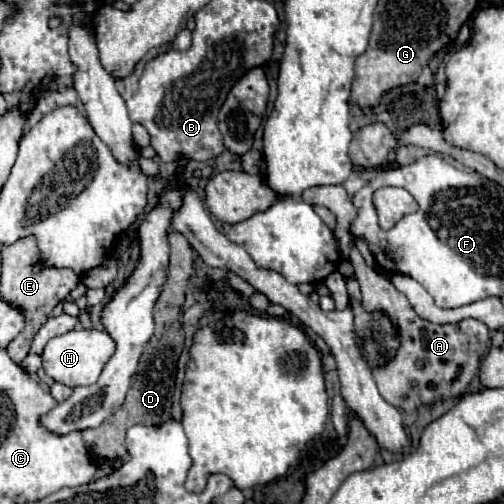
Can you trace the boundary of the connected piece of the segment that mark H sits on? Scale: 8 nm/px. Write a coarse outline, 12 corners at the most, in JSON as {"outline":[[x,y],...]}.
{"outline":[[70,330],[42,352],[50,378],[90,386],[116,342],[100,330]]}

